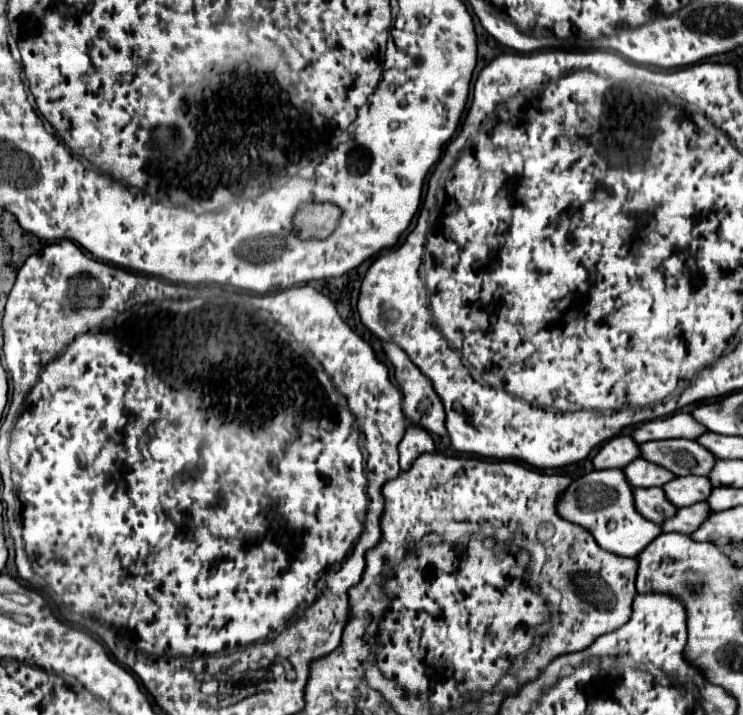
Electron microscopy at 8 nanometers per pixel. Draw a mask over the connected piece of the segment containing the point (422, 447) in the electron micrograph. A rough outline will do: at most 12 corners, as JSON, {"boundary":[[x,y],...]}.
{"boundary":[[409,427],[399,443],[401,469],[421,453],[433,453],[431,435]]}

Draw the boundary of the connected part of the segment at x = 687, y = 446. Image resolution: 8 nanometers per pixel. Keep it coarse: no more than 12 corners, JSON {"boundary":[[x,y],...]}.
{"boundary":[[697,441],[641,445],[641,457],[675,475],[707,475],[717,457]]}

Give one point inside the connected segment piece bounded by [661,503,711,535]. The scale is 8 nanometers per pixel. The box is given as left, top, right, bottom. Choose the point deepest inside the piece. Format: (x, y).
(688, 519)

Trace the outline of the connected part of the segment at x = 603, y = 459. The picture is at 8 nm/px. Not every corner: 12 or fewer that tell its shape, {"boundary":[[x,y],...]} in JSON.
{"boundary":[[617,435],[599,449],[595,469],[623,469],[639,443]]}

